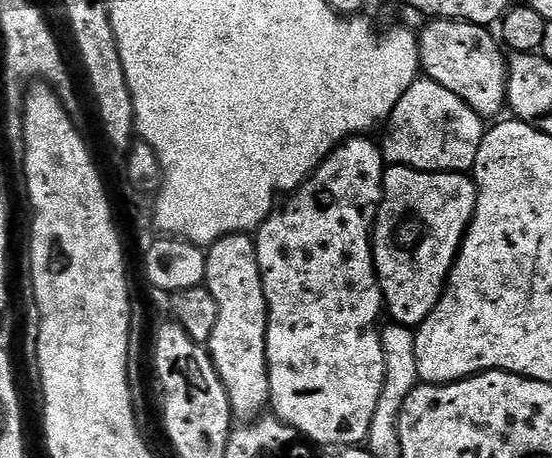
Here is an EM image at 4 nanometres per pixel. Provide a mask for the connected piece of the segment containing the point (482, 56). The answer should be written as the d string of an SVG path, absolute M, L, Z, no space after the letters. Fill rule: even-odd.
M432 19L426 25L428 27L424 31L418 32L422 74L437 81L437 85L445 85L445 89L457 93L457 97L464 99L484 120L491 121L502 116L507 107L509 59L500 40L496 36L494 39L488 28L472 23Z

